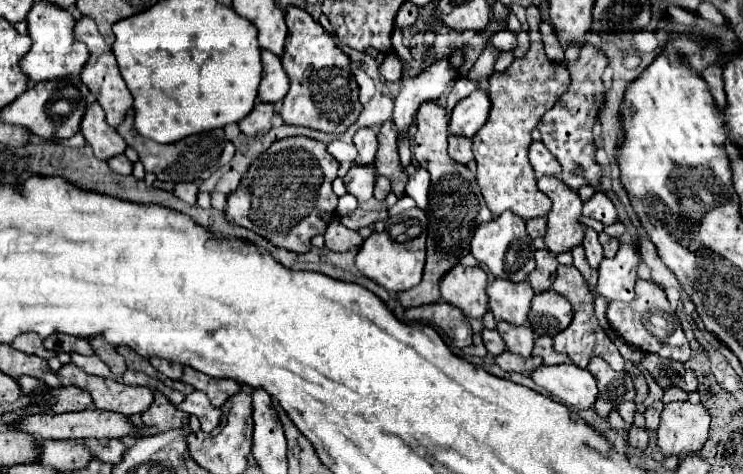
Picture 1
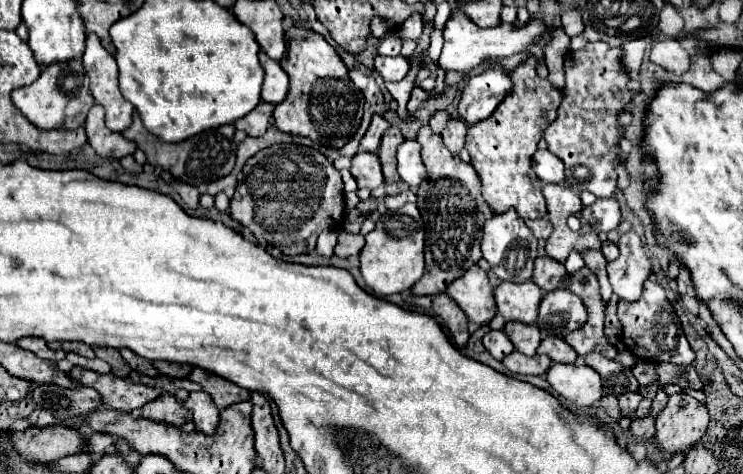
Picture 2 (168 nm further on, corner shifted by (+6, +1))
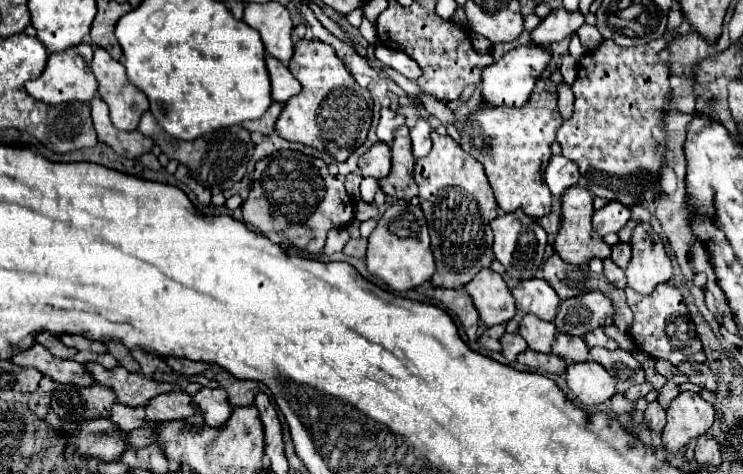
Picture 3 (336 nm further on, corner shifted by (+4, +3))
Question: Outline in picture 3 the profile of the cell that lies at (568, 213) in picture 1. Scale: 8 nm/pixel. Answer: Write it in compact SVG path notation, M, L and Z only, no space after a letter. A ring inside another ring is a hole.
M575 185L575 187L569 187L565 193L563 193L563 199L561 199L561 229L555 237L555 243L553 243L553 249L555 253L565 261L565 263L575 263L575 265L581 265L581 263L587 263L591 257L599 257L599 259L605 259L611 255L611 247L593 231L591 227L591 215L593 215L593 195Z

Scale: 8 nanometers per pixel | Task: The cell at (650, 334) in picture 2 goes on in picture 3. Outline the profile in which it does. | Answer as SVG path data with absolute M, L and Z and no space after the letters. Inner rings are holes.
M667 283L655 287L651 295L633 295L633 291L627 289L627 301L635 315L631 337L639 349L643 349L647 355L655 359L667 359L673 365L681 361L697 361L697 363L705 361L701 341L695 337L695 327L689 319L689 311L681 299L679 289Z

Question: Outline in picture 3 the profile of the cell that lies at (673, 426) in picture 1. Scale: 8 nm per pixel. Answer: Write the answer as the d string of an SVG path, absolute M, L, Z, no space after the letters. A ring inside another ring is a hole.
M683 391L667 407L663 447L677 453L689 439L701 437L713 425L713 407L699 393Z

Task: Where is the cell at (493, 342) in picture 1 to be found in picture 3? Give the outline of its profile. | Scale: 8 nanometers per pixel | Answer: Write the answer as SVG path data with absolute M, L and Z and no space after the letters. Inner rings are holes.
M505 333L501 337L501 353L503 353L503 357L507 361L515 361L517 353L521 353L525 349L527 349L527 343L525 343L525 339L521 335L517 335L517 333Z

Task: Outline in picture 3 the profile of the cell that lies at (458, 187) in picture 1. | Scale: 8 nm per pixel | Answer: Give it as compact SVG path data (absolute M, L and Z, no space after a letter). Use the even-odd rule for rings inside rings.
M431 133L433 149L427 157L417 159L413 177L419 187L421 209L425 213L431 251L435 255L435 273L431 283L445 289L461 289L467 285L483 267L493 261L493 233L489 221L499 215L491 185L487 183L483 165L471 155L467 155L449 135Z

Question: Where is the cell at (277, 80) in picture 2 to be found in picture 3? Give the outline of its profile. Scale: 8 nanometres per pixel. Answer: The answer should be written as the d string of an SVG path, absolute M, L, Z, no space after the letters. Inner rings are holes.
M265 55L265 63L267 63L269 77L271 77L271 97L273 97L273 101L285 103L293 95L301 93L301 83L291 75L291 71L279 59Z

